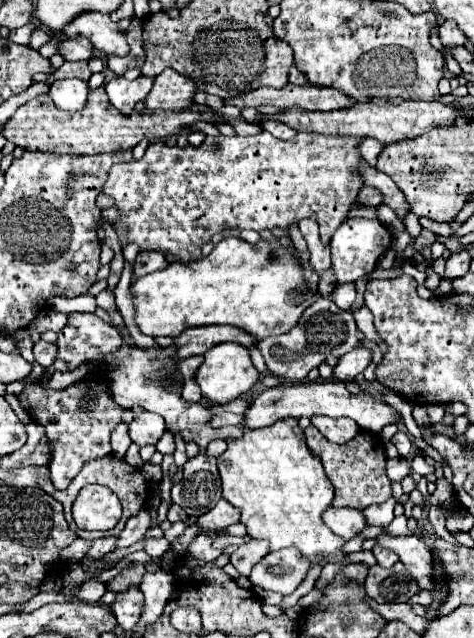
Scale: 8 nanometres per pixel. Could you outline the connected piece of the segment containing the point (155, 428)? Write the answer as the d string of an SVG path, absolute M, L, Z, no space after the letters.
M147 411L139 413L129 425L131 441L135 441L141 447L149 445L149 443L157 443L163 433L165 433L163 417L155 415L155 413L147 413Z

